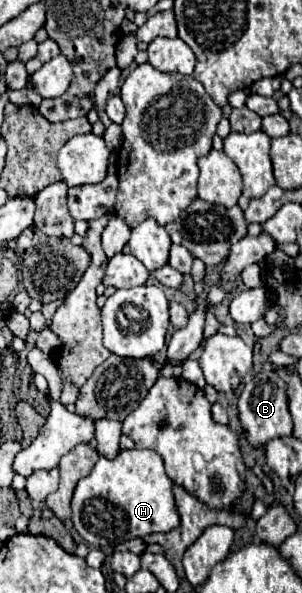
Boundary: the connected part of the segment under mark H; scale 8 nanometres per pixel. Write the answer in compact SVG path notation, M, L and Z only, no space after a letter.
M121 450L113 460L101 456L73 492L73 528L85 544L95 548L115 548L131 538L169 532L179 524L171 486L173 482L165 474L163 458L155 450Z

